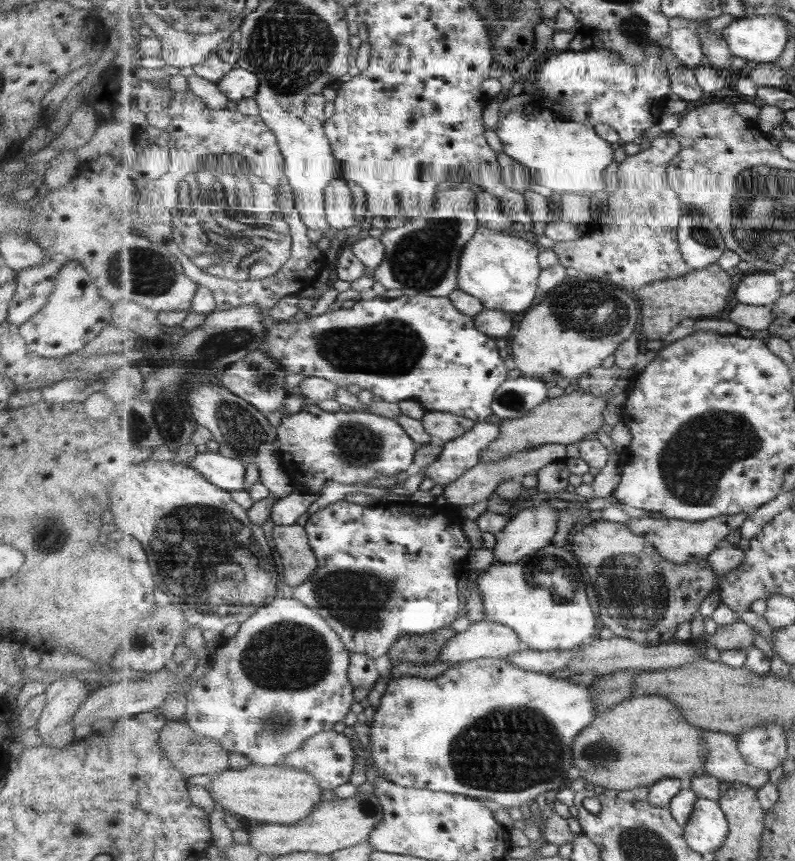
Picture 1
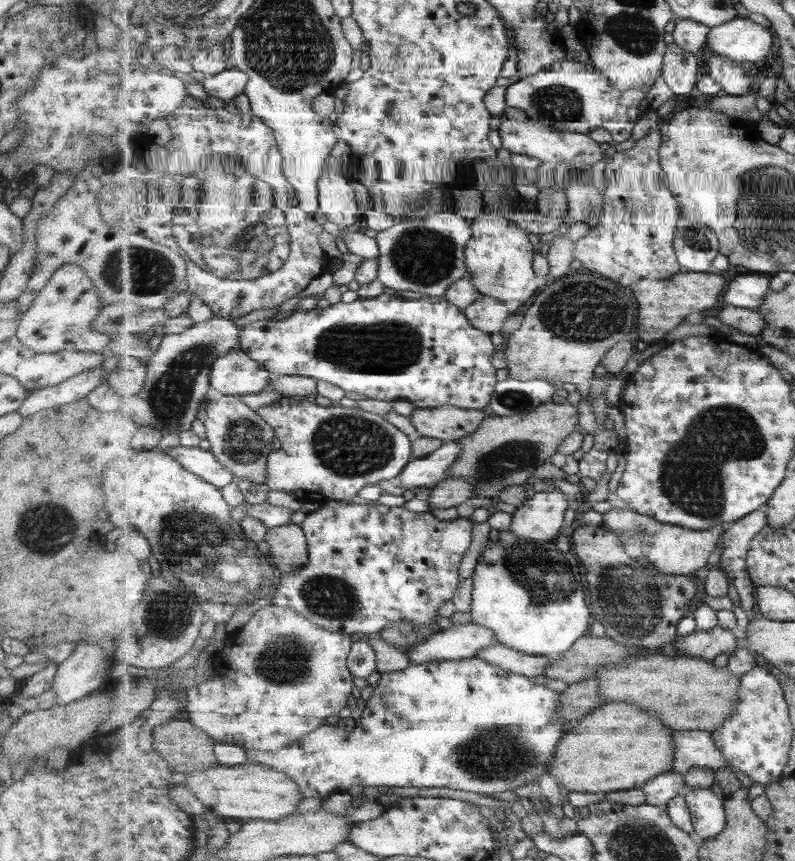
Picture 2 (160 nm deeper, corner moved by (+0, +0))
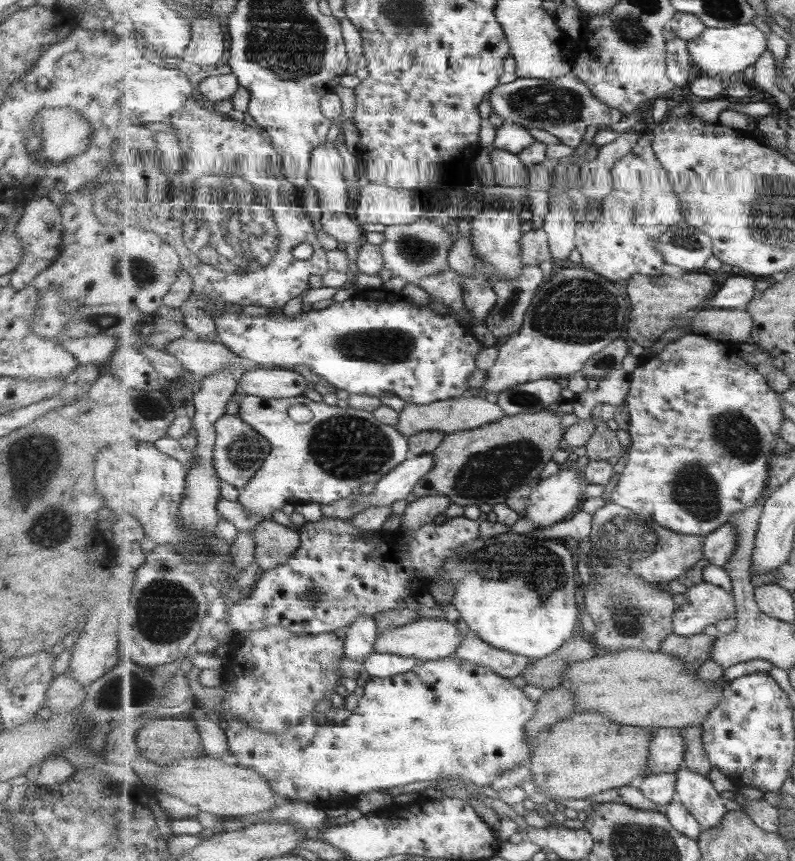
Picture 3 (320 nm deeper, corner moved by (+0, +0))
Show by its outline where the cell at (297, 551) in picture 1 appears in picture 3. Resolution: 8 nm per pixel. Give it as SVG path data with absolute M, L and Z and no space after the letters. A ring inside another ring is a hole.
M273 520L261 521L252 533L256 540L256 563L262 571L285 564L302 543L300 531Z

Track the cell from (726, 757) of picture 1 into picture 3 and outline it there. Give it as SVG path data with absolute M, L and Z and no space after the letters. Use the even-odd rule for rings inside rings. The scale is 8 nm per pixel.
M681 728L650 729L651 754L647 775L677 773L685 762L685 739Z

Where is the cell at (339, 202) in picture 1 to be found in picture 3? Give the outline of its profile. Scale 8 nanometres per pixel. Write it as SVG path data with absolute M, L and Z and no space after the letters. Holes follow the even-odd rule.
M317 146L312 156L309 183L319 190L321 206L329 212L347 212L349 192L343 178L345 160L334 146Z

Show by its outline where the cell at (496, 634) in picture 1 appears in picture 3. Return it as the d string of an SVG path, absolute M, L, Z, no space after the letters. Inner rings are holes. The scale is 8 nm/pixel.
M419 618L412 624L401 626L387 632L380 632L375 644L375 653L397 654L403 658L417 658L417 660L433 661L455 656L457 648L461 646L463 637L457 626L438 618Z

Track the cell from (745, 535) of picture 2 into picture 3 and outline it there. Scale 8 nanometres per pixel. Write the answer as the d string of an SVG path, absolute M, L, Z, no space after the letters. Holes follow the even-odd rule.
M722 524L704 538L703 558L709 563L724 567L735 554L737 543L738 534L734 524Z

